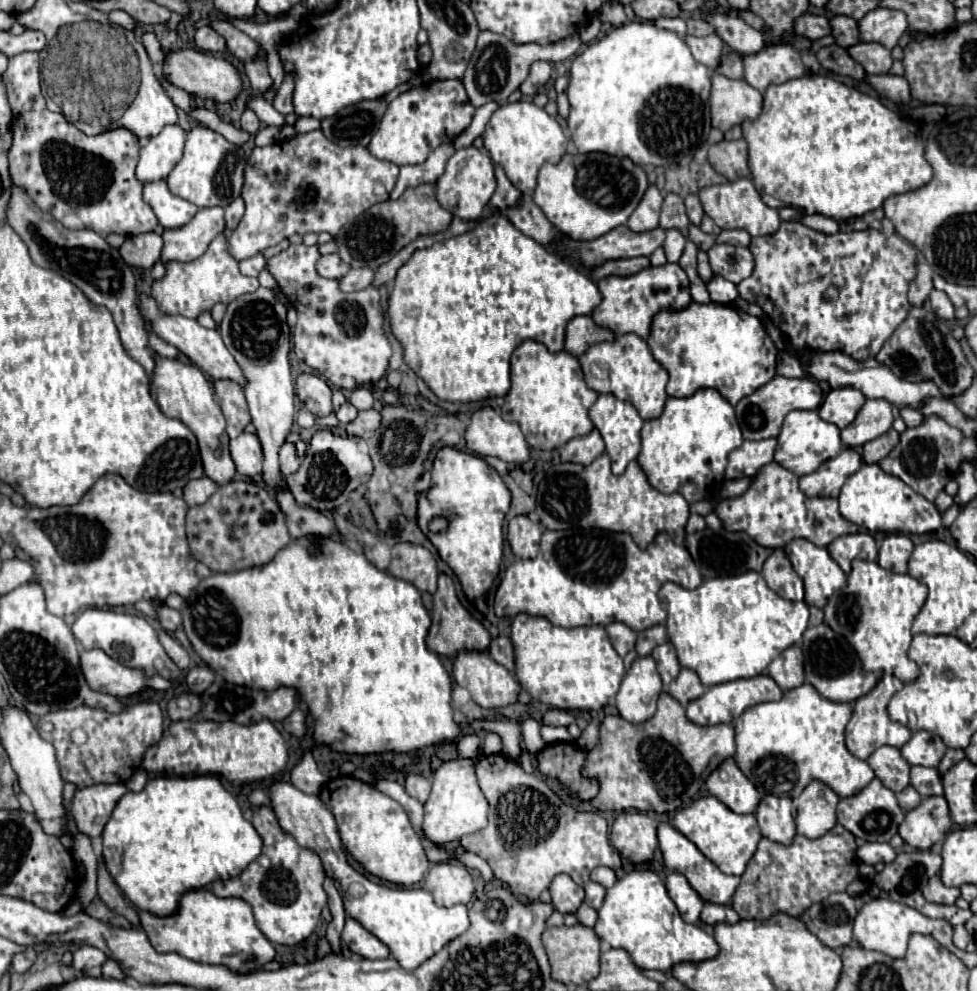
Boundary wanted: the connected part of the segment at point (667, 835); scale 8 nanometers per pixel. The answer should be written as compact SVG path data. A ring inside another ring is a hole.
M659 823L657 825L657 839L659 839L659 849L663 855L663 861L669 869L683 873L691 887L709 903L719 903L719 905L729 905L731 897L735 893L735 889L739 887L739 877L735 875L725 875L717 869L715 863L711 863L699 849L695 843L691 843L681 831L677 831L671 823Z

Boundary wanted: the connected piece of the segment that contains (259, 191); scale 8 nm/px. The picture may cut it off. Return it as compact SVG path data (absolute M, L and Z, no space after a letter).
M321 131L297 133L287 141L287 149L281 145L255 147L247 161L241 193L245 215L229 237L231 255L237 261L253 257L293 233L327 231L337 235L343 225L371 205L387 201L397 177L399 167L395 163L373 157L363 145L339 147L327 141Z

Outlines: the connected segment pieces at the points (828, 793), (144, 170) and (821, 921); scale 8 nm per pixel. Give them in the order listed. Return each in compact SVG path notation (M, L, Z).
M811 781L795 799L797 833L809 839L823 837L837 823L835 819L837 803L839 797L831 787L827 787L821 781Z
M167 125L159 135L151 137L141 149L137 179L141 183L151 183L165 179L171 169L179 163L185 145L185 131L179 125Z
M831 893L821 903L805 909L797 919L831 949L841 949L851 943L851 925L855 921L857 903L849 893Z

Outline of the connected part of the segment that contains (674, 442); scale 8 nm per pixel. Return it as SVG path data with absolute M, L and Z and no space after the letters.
M699 389L691 397L677 399L669 397L665 403L665 411L657 419L649 419L643 425L643 437L641 437L641 453L637 457L641 469L645 471L649 483L661 491L661 493L683 493L689 503L717 497L721 483L723 483L723 473L727 467L727 455L737 449L743 443L741 429L735 419L735 409L733 405L723 399L715 389Z

